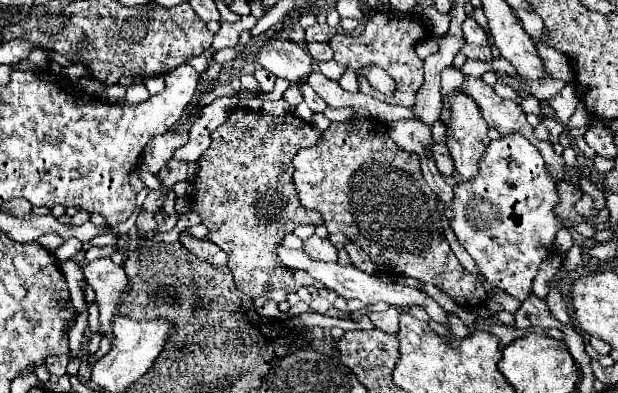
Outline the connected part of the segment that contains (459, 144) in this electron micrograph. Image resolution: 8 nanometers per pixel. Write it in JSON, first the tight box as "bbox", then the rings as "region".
{"bbox":[446,89,490,181],"region":[[[460,89],[452,91],[450,93],[450,121],[446,123],[446,145],[448,145],[450,157],[452,157],[452,163],[458,171],[458,175],[466,181],[470,177],[474,177],[474,173],[478,173],[478,161],[480,161],[486,145],[490,143],[486,127],[488,127],[488,123],[484,121],[476,101],[470,95],[462,93]]]}

